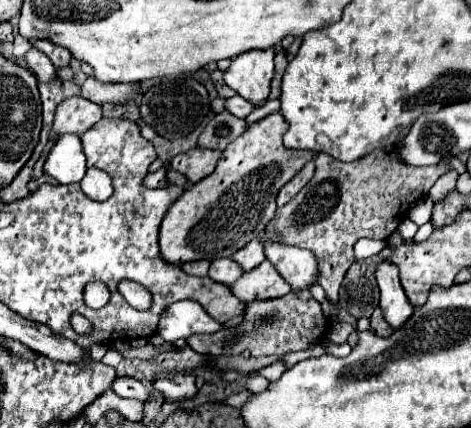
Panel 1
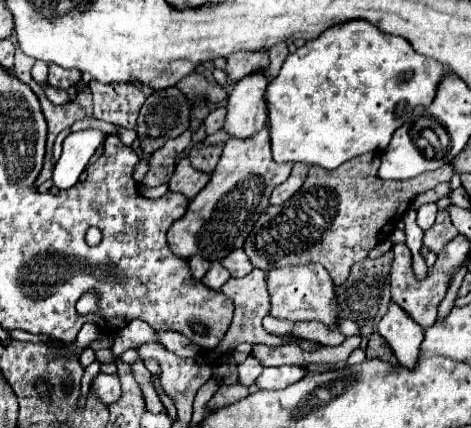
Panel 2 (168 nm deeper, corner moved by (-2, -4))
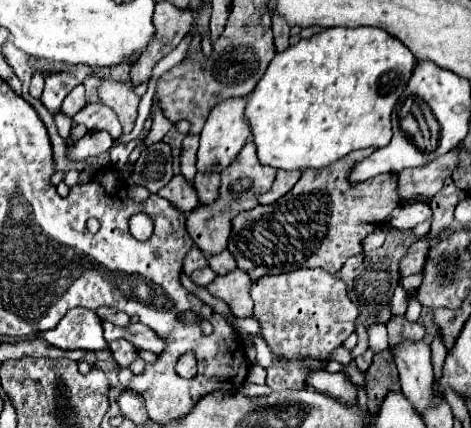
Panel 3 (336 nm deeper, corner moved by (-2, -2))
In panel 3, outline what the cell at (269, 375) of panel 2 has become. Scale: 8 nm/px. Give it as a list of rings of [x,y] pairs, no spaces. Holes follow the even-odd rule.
[[[326,370],[320,372],[312,372],[312,376],[308,376],[308,384],[322,394],[328,394],[330,398],[336,398],[338,402],[346,404],[346,406],[354,406],[356,398],[358,398],[358,390],[356,386],[344,376],[344,374],[330,374]]]

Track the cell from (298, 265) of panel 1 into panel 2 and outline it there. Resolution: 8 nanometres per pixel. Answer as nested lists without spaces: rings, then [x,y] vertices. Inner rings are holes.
[[[306,264],[306,266],[288,266],[288,268],[274,268],[268,272],[268,292],[272,298],[270,316],[286,318],[292,322],[298,320],[320,320],[328,328],[336,328],[338,310],[332,306],[334,298],[334,284],[324,266],[320,264]]]

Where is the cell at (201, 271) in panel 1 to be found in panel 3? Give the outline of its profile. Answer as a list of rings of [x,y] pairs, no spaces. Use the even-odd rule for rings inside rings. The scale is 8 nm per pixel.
[[[194,246],[186,256],[184,256],[184,274],[192,274],[194,270],[200,270],[200,268],[204,268],[204,266],[208,266],[208,260],[204,258],[204,254]]]

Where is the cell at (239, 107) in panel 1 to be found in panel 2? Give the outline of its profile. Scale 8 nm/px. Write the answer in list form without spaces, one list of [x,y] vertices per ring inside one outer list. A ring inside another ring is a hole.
[[[220,106],[220,108],[212,110],[212,112],[208,114],[208,118],[204,120],[206,132],[208,132],[208,134],[218,132],[218,130],[224,126],[224,118],[226,118],[226,106]]]

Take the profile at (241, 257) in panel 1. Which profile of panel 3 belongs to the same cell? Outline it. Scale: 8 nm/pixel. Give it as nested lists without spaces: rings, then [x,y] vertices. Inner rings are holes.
[[[224,250],[224,252],[208,258],[208,266],[210,266],[218,276],[224,276],[224,274],[228,274],[230,270],[236,268],[236,260],[232,258],[232,254],[230,254],[228,250]]]

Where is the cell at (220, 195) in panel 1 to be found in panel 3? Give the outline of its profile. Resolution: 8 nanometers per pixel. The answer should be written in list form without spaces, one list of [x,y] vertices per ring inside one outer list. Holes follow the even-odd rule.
[[[248,142],[240,150],[236,160],[222,172],[222,186],[220,186],[218,200],[210,206],[198,206],[196,210],[192,210],[188,214],[188,220],[186,220],[188,234],[194,240],[194,244],[204,252],[204,256],[214,256],[228,246],[232,216],[236,216],[236,212],[254,208],[258,204],[258,196],[262,192],[268,192],[268,188],[272,186],[274,176],[276,176],[276,170],[262,166],[256,156],[256,146],[252,142]]]

